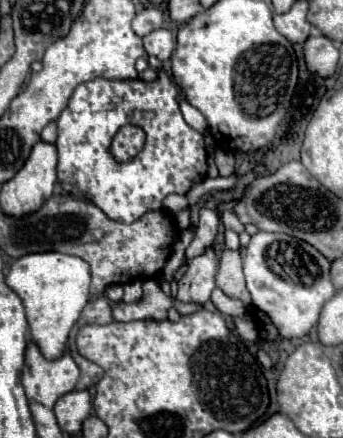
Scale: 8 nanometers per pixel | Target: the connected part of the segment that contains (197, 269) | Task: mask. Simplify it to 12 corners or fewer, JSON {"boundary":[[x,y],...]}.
{"boundary":[[213,246],[189,262],[177,300],[205,304],[215,288]]}

